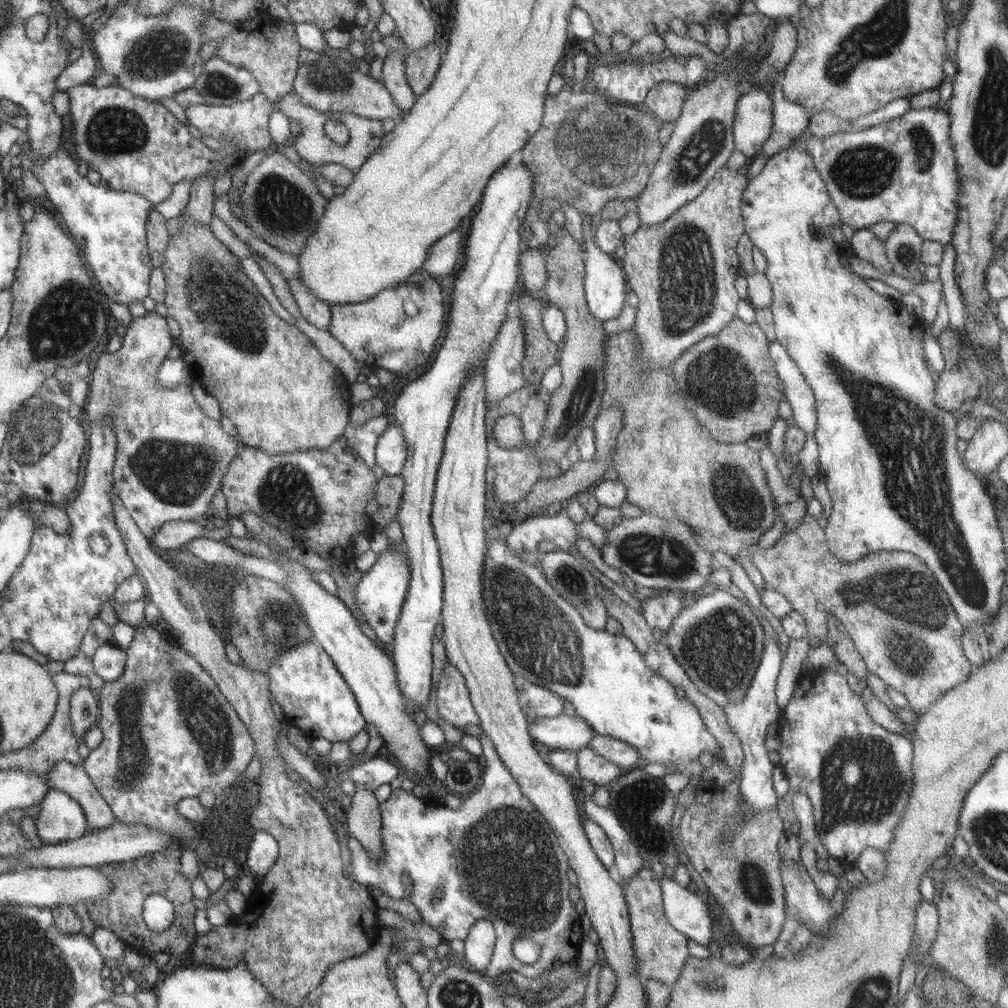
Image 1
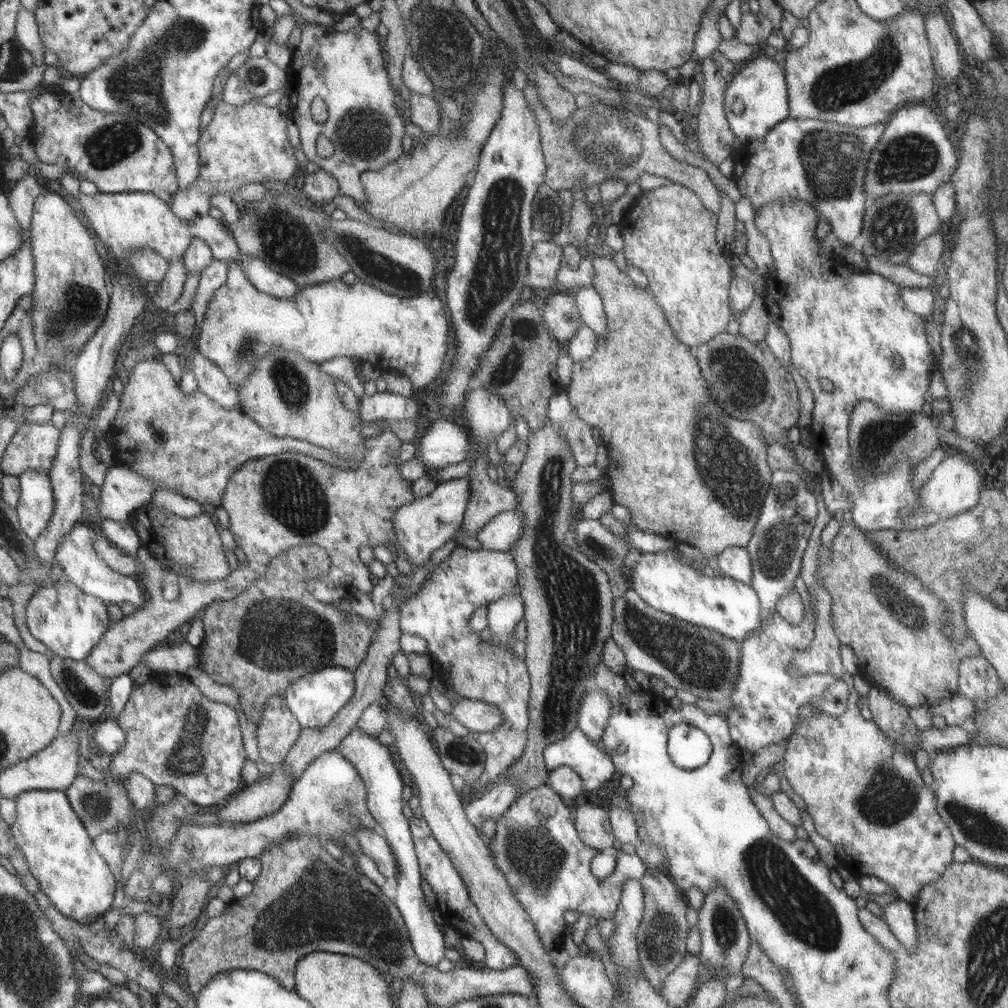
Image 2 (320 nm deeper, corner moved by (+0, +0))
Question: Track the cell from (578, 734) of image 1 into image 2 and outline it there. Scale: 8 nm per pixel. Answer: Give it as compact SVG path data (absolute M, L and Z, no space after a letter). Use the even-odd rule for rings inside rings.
M460 697L453 702L452 715L472 732L492 732L496 730L504 717L494 704Z

